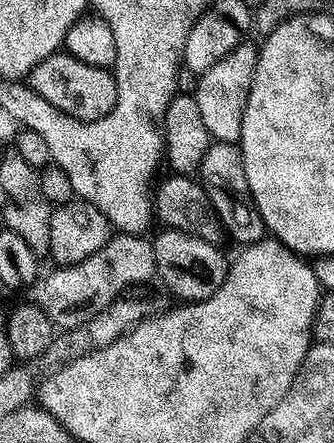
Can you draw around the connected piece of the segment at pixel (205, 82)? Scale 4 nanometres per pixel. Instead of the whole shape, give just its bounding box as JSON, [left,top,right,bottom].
[194,40,259,142]

